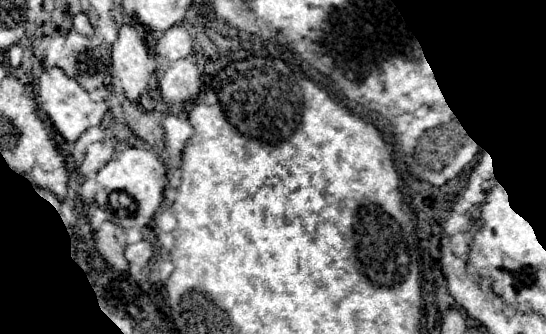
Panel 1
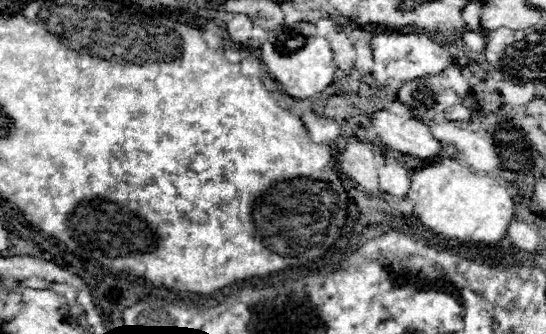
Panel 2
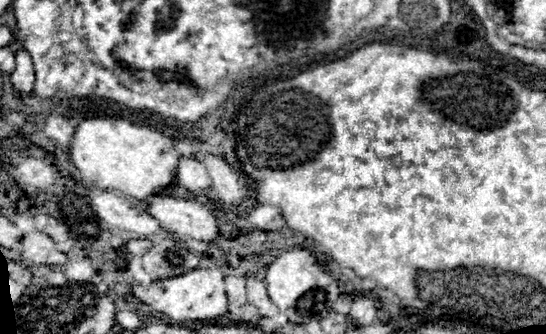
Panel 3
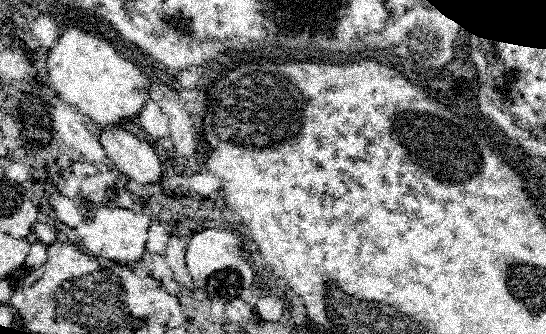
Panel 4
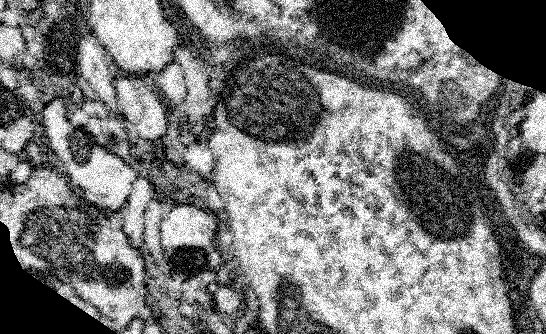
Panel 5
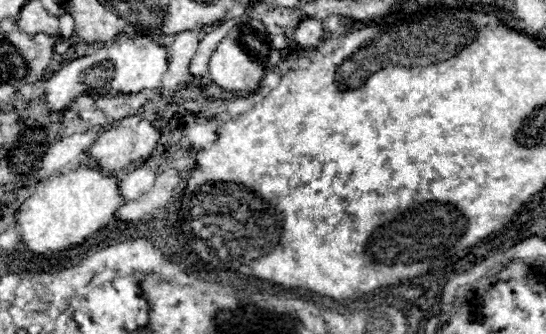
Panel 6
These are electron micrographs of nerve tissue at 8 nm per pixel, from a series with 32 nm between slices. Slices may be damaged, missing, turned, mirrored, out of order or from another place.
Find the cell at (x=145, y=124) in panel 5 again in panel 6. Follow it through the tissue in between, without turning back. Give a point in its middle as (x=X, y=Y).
(x=116, y=148)

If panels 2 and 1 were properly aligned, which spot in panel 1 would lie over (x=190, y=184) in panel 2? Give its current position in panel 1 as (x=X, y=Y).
(x=296, y=203)

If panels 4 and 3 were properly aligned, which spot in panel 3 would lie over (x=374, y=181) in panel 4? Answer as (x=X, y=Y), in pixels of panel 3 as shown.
(x=416, y=153)

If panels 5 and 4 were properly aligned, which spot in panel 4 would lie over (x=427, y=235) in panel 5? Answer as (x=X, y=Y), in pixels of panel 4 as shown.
(x=441, y=182)

